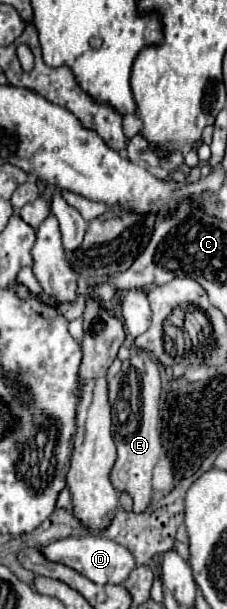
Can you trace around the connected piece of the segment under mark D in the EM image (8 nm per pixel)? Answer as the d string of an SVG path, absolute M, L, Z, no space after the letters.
M74 537L74 539L62 539L62 541L54 541L46 547L42 547L42 553L50 559L50 561L56 561L56 563L64 563L68 567L72 567L74 571L86 575L90 581L98 583L98 585L106 585L106 583L112 583L112 585L122 585L128 577L130 577L130 571L134 571L136 567L136 559L134 555L118 545L116 541L108 539L108 537Z

